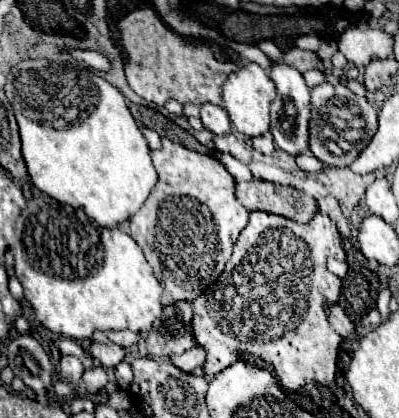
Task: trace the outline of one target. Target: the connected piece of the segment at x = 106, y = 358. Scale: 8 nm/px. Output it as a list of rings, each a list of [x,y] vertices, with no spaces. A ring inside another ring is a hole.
[[[92,344],[90,346],[92,358],[98,358],[104,368],[114,368],[124,360],[124,348],[116,344]]]

